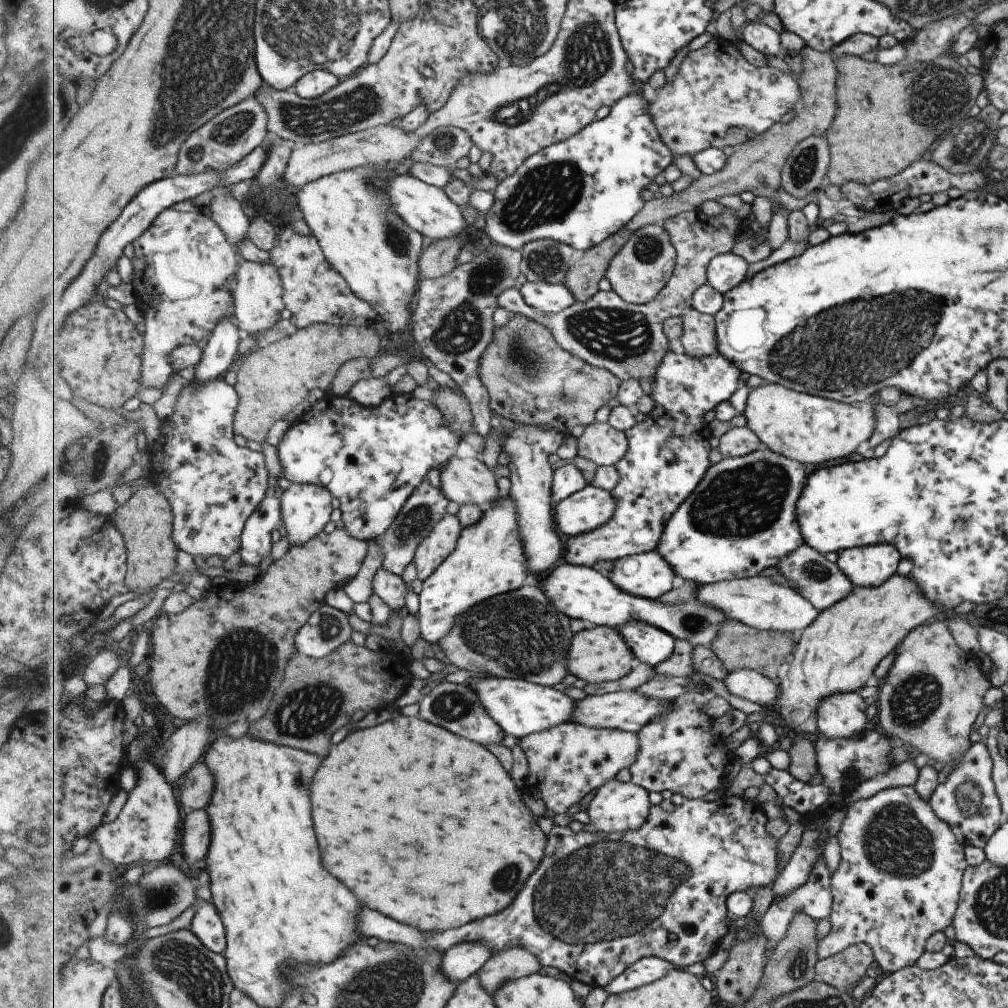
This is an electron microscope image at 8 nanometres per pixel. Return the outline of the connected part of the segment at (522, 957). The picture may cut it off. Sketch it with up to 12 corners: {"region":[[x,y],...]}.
{"region":[[525,947],[495,953],[478,978],[495,997],[508,981],[537,973],[541,960]]}

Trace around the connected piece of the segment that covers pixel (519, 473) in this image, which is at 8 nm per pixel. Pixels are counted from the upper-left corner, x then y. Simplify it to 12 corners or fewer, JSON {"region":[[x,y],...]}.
{"region":[[508,434],[511,498],[530,583],[566,560],[549,454],[563,434]]}

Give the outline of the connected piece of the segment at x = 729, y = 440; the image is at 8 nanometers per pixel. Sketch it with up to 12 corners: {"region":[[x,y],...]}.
{"region":[[746,427],[719,440],[723,459],[745,457],[763,445]]}

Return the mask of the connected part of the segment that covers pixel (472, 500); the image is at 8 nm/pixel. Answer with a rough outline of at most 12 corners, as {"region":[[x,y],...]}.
{"region":[[479,456],[454,457],[440,472],[451,501],[484,511],[503,498]]}

